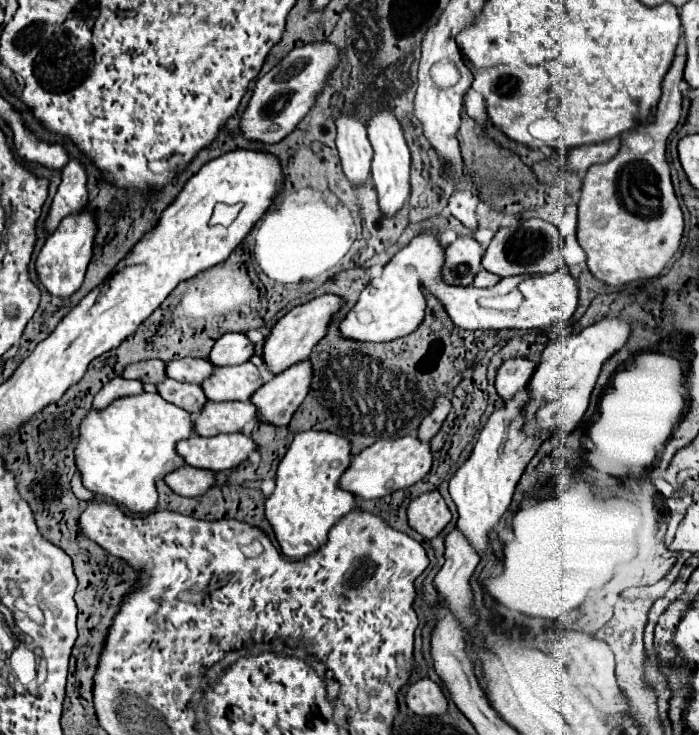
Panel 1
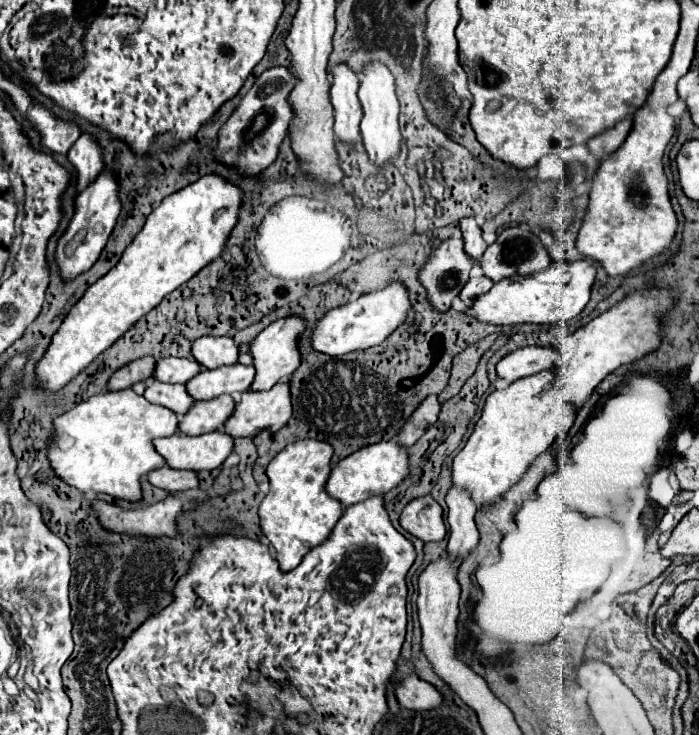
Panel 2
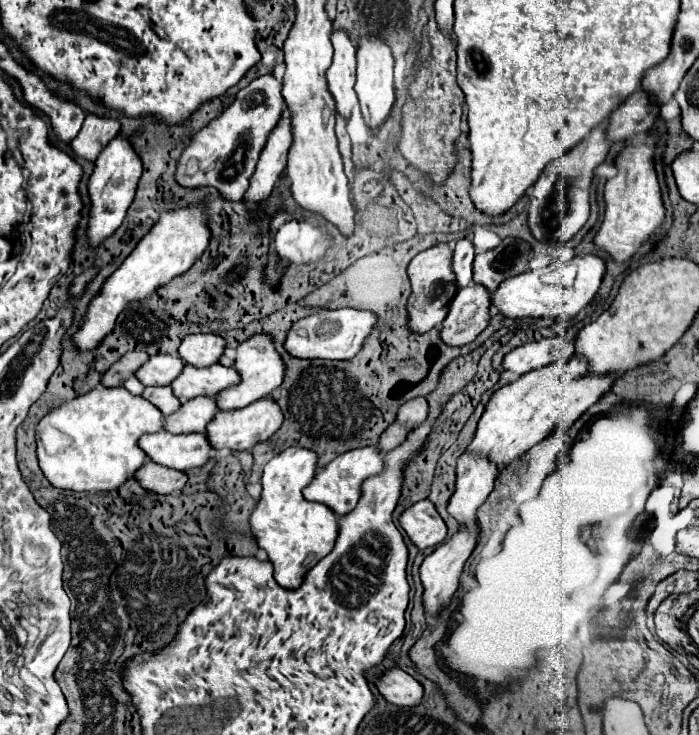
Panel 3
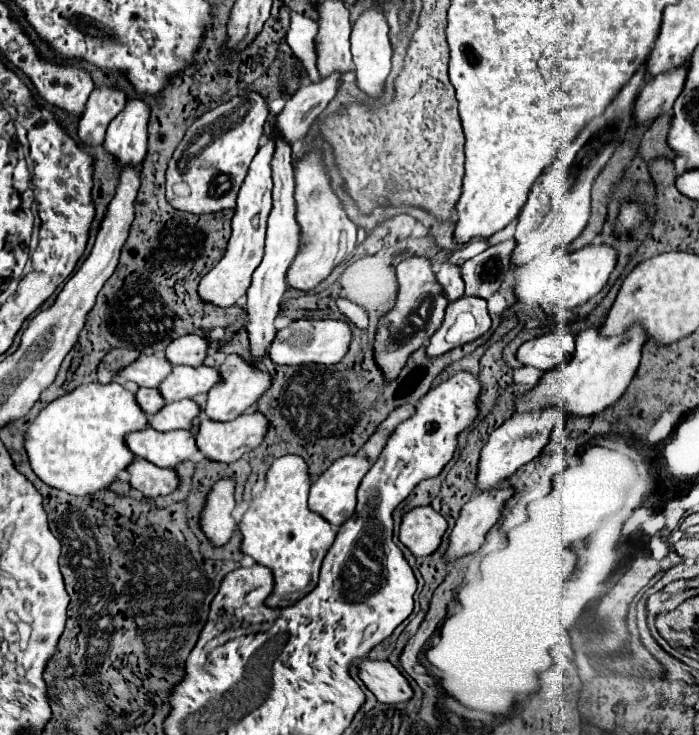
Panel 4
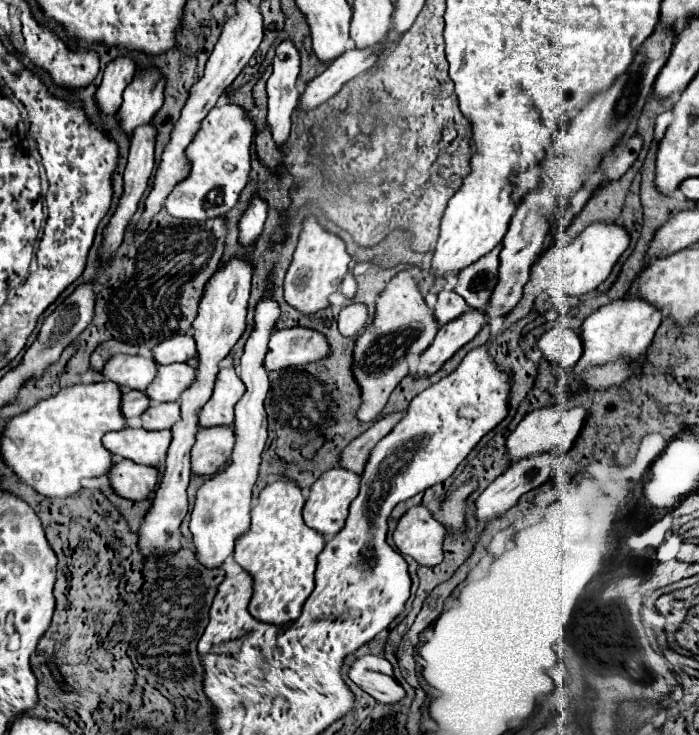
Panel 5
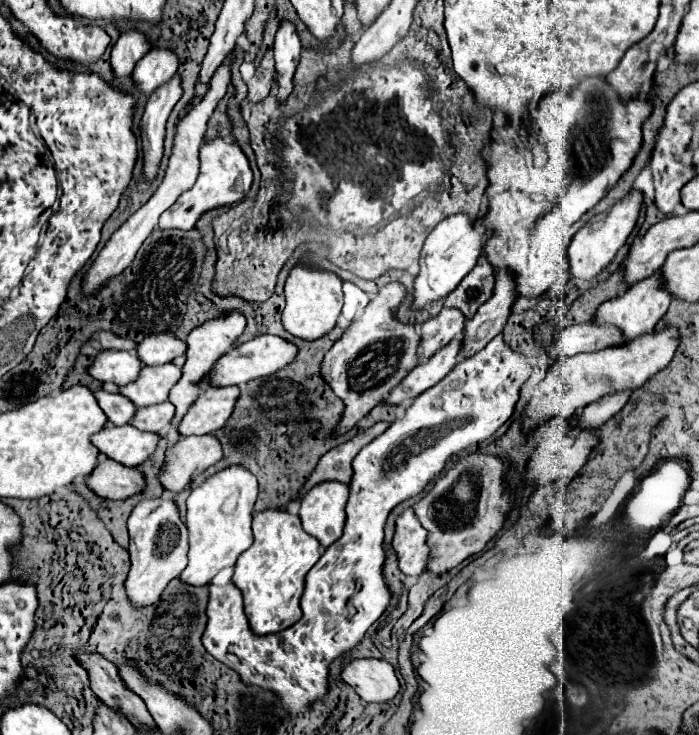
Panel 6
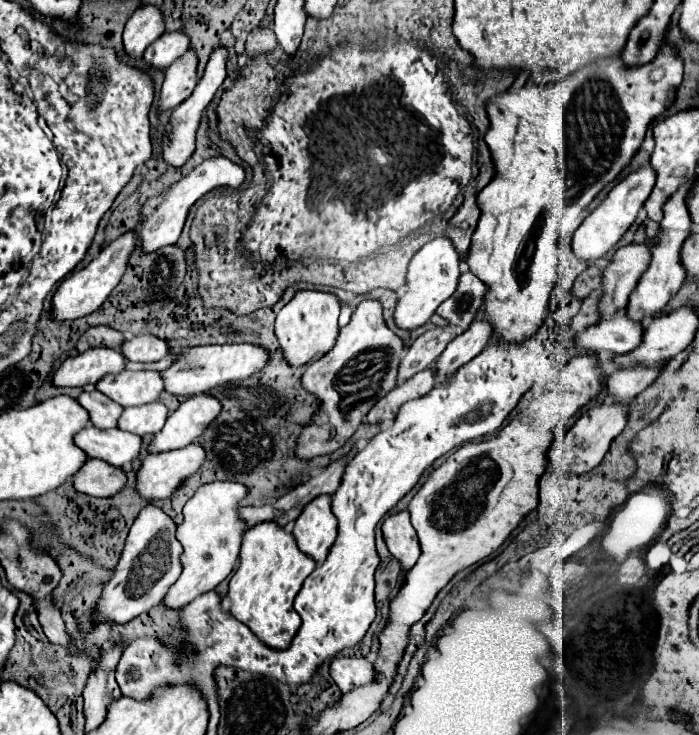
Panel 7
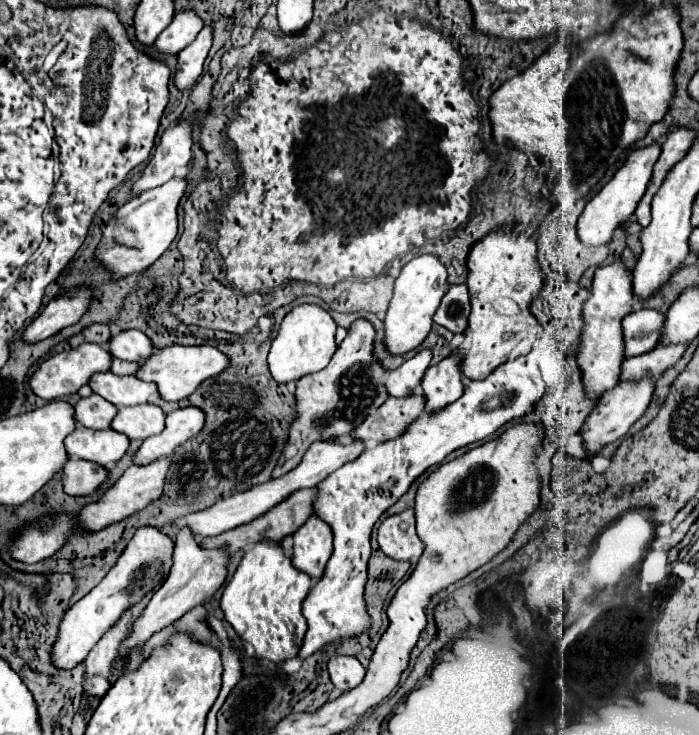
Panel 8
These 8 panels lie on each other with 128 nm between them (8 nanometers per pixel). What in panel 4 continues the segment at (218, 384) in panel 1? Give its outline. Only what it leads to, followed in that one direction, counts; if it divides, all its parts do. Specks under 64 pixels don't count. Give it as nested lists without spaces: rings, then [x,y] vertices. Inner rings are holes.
[[[172,366],[172,372],[160,382],[158,392],[166,402],[194,398],[198,394],[206,394],[216,382],[220,374],[216,368],[208,366]]]

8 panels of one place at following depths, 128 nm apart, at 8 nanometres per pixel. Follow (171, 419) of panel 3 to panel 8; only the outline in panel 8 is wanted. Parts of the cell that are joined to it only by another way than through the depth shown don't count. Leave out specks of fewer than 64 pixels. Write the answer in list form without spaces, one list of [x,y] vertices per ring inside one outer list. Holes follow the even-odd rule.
[[[154,404],[118,408],[110,428],[126,434],[130,440],[146,440],[164,428],[164,412]]]

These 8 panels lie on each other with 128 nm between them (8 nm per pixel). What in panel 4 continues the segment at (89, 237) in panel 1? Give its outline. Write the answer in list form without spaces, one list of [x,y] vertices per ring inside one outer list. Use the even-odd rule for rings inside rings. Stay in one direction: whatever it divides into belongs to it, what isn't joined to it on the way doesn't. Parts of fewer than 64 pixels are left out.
[[[130,98],[120,112],[112,120],[106,130],[104,146],[106,150],[124,164],[138,164],[146,156],[146,140],[148,140],[148,116],[150,108],[140,98]]]

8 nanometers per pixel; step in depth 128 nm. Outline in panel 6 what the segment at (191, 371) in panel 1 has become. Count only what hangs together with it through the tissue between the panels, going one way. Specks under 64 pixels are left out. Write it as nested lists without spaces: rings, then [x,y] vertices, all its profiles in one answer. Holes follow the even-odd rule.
[[[112,350],[112,352],[100,352],[100,356],[96,356],[94,362],[88,366],[88,374],[94,380],[122,386],[136,380],[140,368],[142,362],[138,360],[136,352]]]

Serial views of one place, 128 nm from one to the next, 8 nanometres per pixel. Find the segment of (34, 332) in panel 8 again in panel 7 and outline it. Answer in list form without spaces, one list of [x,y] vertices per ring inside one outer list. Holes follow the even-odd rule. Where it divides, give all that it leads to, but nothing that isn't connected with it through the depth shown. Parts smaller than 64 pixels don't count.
[[[128,232],[128,234],[120,236],[118,240],[114,240],[112,244],[108,244],[98,254],[98,258],[94,258],[86,268],[82,268],[80,272],[74,272],[70,278],[66,278],[52,296],[52,304],[50,304],[52,320],[54,322],[76,320],[76,318],[88,316],[94,310],[98,310],[102,306],[102,302],[108,298],[108,294],[120,282],[120,278],[122,278],[122,274],[126,270],[126,260],[128,260],[128,256],[132,254],[134,248],[136,248],[136,234]]]

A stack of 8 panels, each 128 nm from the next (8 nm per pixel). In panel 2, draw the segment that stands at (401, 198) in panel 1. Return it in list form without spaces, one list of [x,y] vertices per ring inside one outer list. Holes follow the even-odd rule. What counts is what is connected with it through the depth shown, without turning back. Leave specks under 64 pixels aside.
[[[372,60],[364,66],[362,70],[362,80],[358,88],[358,98],[364,110],[364,118],[360,124],[362,138],[364,138],[364,148],[370,156],[372,162],[376,164],[386,164],[392,162],[398,152],[400,152],[400,128],[398,128],[398,98],[394,92],[394,76],[392,72],[378,60]]]

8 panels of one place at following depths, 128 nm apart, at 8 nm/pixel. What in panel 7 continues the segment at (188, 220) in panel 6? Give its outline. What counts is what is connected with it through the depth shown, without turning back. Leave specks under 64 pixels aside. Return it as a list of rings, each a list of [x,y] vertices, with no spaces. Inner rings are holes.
[[[212,158],[202,162],[200,166],[196,166],[188,176],[180,178],[178,182],[174,182],[172,186],[168,186],[164,190],[164,198],[162,198],[162,206],[160,206],[160,194],[152,196],[144,202],[142,210],[140,210],[140,228],[138,228],[138,236],[140,236],[140,248],[144,254],[148,252],[156,252],[156,248],[164,248],[168,244],[176,244],[176,240],[180,238],[180,232],[184,228],[186,216],[190,206],[202,198],[204,194],[208,194],[210,190],[218,188],[218,186],[228,186],[228,188],[240,188],[244,182],[244,170],[236,164],[232,164],[228,158]]]

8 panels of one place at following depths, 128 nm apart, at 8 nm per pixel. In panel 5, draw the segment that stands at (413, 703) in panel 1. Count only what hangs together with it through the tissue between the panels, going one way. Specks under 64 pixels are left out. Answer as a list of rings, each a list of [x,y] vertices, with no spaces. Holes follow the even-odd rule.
[[[362,656],[358,658],[348,672],[350,680],[360,686],[366,694],[370,694],[376,702],[394,704],[400,702],[406,692],[394,678],[394,670],[390,662],[382,656]]]

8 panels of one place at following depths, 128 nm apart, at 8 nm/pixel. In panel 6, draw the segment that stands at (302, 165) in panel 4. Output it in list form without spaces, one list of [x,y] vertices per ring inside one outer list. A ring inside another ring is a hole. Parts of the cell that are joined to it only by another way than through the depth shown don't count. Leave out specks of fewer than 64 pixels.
[[[300,262],[290,272],[284,292],[286,292],[286,308],[282,310],[282,326],[292,336],[314,342],[324,338],[336,326],[342,308],[342,282],[336,274],[312,270]]]

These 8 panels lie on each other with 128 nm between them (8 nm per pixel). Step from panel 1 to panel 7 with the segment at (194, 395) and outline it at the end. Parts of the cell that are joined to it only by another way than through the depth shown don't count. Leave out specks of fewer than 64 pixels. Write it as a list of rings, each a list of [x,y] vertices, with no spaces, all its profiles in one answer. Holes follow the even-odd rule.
[[[94,390],[94,392],[82,392],[76,398],[80,404],[84,404],[86,412],[90,414],[90,422],[96,428],[108,430],[108,428],[116,428],[116,422],[122,414],[122,406],[116,404],[114,400],[110,400],[108,396],[104,396],[102,392]]]

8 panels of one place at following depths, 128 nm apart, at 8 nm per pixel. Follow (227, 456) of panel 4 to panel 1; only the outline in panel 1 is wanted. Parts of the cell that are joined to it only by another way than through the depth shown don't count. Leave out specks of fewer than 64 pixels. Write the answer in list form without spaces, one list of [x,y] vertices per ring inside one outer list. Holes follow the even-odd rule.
[[[308,360],[298,362],[274,376],[270,382],[262,384],[250,398],[260,412],[258,420],[284,426],[290,422],[292,414],[308,394],[308,386],[312,380],[312,366]]]

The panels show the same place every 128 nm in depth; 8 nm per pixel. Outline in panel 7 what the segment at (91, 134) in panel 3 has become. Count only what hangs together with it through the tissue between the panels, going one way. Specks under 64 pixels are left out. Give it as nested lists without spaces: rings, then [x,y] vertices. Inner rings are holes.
[[[156,6],[138,8],[124,28],[124,48],[130,56],[142,58],[144,50],[164,34],[164,14]]]

